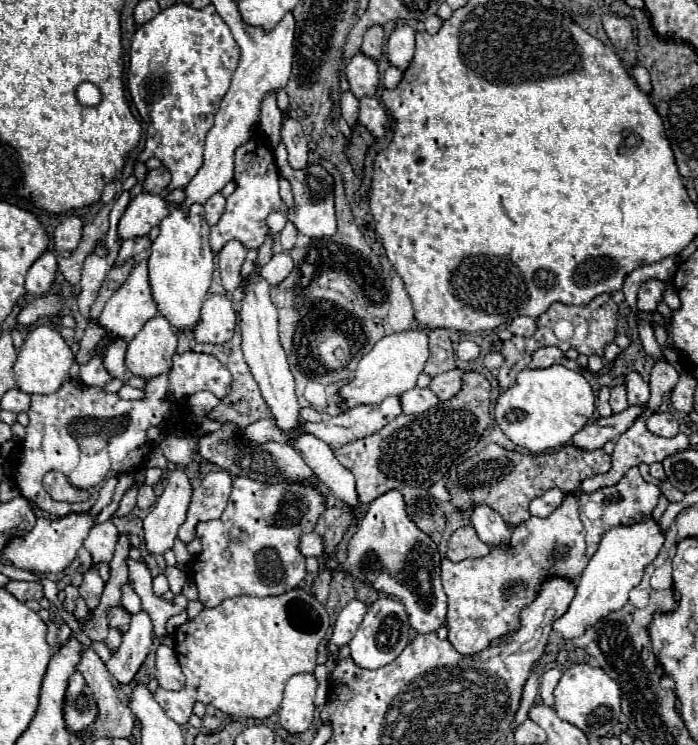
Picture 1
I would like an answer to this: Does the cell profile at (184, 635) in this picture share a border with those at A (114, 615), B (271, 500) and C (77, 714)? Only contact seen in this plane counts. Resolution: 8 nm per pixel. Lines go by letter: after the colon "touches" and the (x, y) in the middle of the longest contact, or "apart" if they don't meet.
A: apart
B: touches (251, 596)
C: apart

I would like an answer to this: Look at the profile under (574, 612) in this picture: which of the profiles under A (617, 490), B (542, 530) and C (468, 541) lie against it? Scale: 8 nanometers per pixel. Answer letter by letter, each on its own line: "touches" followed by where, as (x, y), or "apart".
A: touches (615, 527)
B: touches (582, 570)
C: apart

